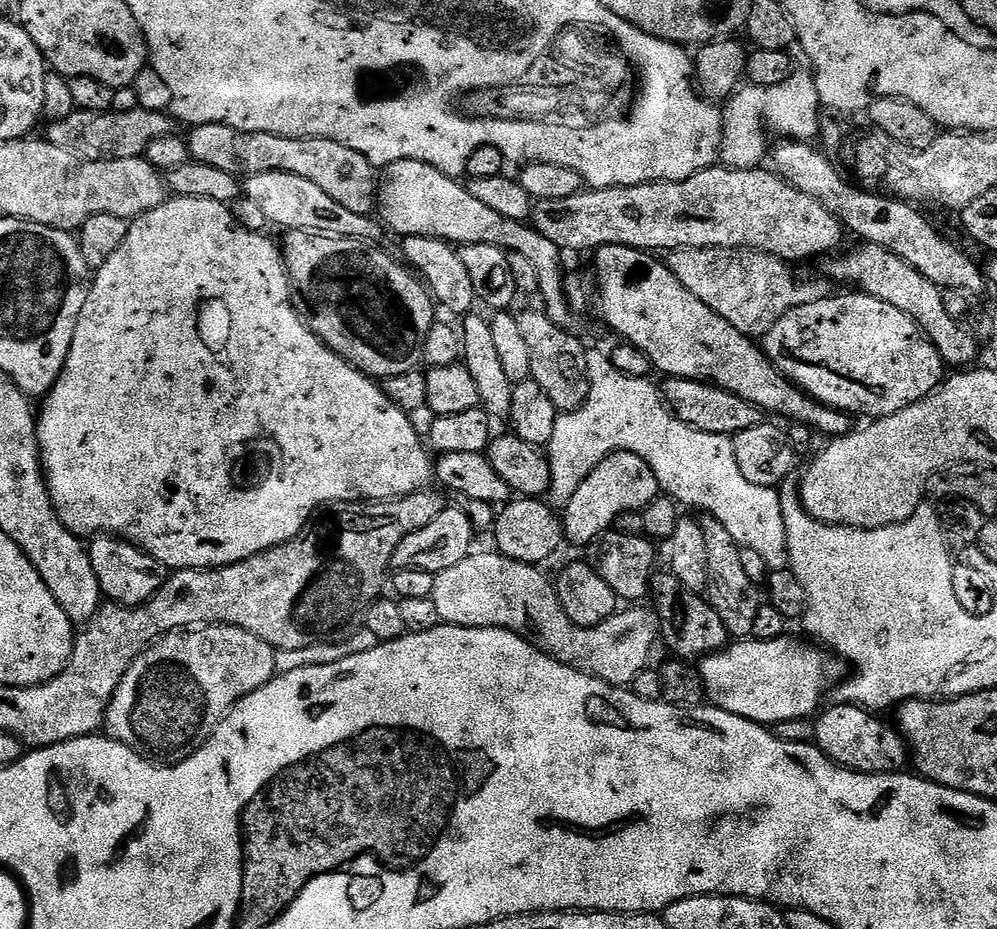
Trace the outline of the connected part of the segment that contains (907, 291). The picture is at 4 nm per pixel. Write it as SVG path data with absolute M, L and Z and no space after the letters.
M860 242L857 245L857 248L850 249L845 256L833 255L827 261L829 262L827 275L833 281L836 279L840 284L848 284L844 286L851 286L853 289L865 292L867 296L873 296L882 302L890 302L890 306L902 310L902 314L910 314L910 318L918 322L918 326L940 352L940 357L944 359L949 369L964 370L975 365L972 363L975 362L981 345L974 333L968 331L954 318L950 318L942 289L934 282L930 282L930 278L918 274L914 266L910 266L890 250L880 248L877 244Z

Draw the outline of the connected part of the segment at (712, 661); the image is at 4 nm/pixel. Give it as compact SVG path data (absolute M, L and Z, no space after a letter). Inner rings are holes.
M785 634L773 640L740 638L729 643L728 647L721 648L719 652L711 652L698 664L707 699L715 707L730 714L765 726L811 717L825 703L824 695L827 692L829 695L830 689L845 679L846 664L819 643L804 640L795 640L792 634Z

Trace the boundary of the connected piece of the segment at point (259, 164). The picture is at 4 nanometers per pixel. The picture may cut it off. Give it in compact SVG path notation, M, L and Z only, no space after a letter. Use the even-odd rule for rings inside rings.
M198 124L187 133L188 155L202 166L215 166L226 174L237 178L247 178L254 174L285 172L298 174L330 194L342 206L347 206L353 214L372 216L377 211L376 196L380 193L378 169L358 150L342 146L342 142L329 140L303 140L302 138L282 138L278 134L243 132L234 126L221 124Z

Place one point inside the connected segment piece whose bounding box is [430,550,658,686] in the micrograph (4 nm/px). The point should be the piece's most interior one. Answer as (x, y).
(486, 590)

